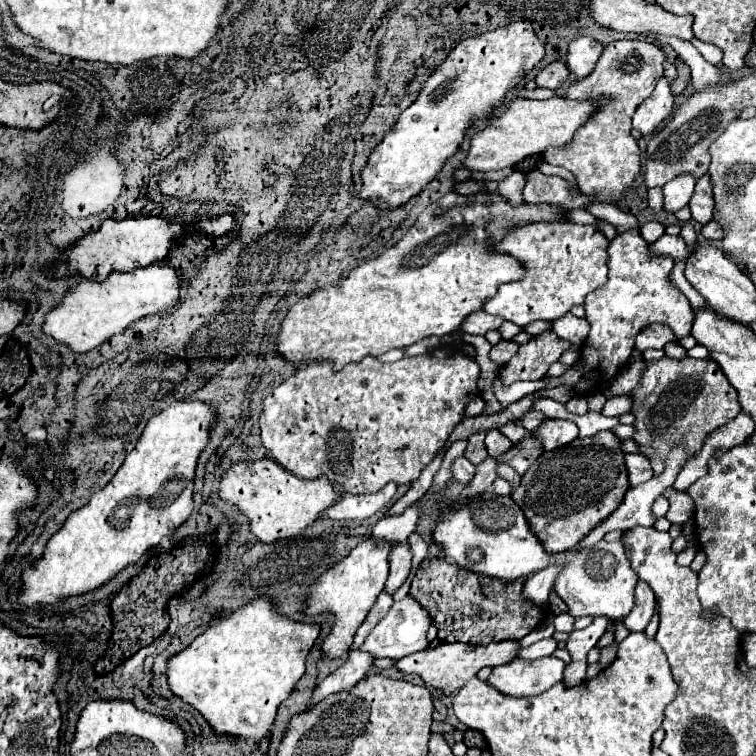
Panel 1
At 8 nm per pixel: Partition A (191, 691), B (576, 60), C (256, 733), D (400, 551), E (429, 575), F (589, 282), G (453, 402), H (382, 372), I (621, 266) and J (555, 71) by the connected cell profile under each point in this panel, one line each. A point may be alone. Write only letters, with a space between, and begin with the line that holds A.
A C
B
D
E
F
G H
I
J

